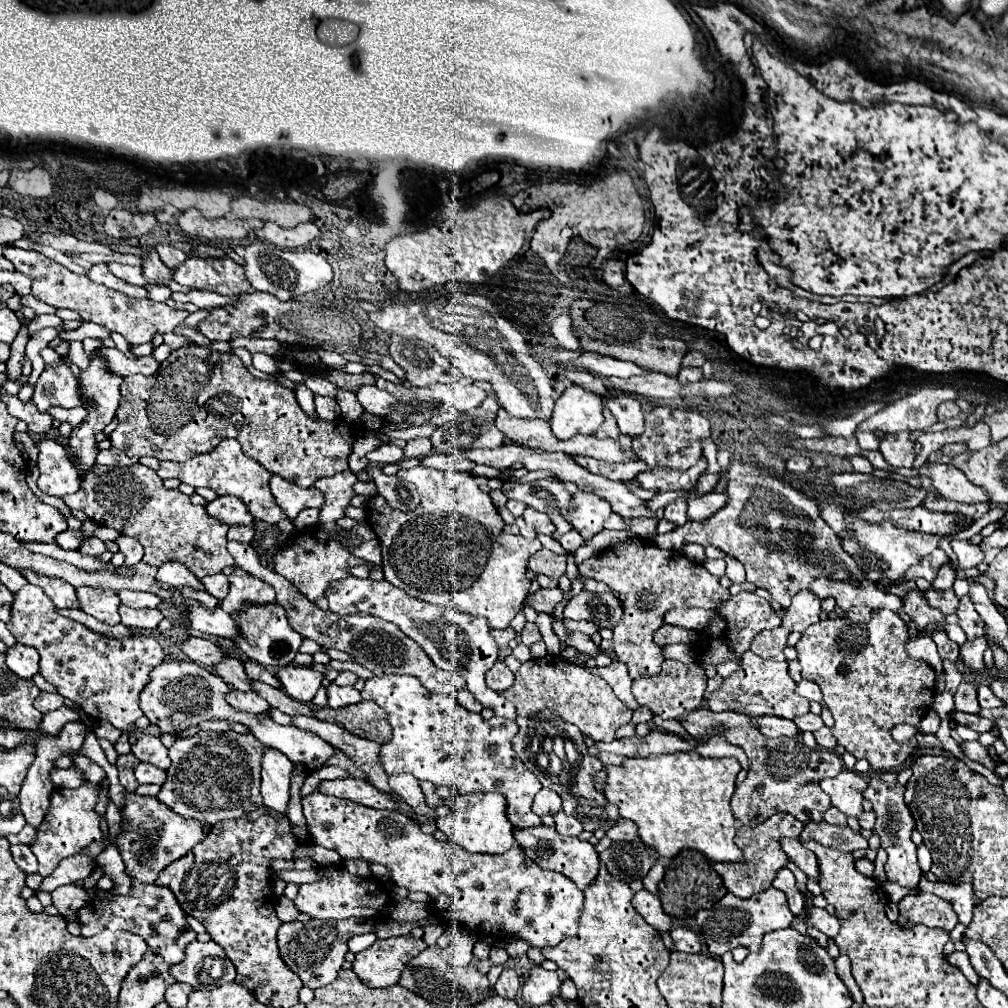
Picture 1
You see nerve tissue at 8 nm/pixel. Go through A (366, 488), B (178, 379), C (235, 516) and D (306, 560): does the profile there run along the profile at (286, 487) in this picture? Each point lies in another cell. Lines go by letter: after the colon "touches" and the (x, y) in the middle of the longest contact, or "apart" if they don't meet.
A: apart
B: touches (292, 482)
C: apart
D: touches (322, 493)

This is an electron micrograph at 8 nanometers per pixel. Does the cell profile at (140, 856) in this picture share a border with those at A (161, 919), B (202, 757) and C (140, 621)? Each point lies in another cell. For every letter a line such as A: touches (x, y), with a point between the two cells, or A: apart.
A: touches (142, 882)
B: touches (179, 813)
C: apart

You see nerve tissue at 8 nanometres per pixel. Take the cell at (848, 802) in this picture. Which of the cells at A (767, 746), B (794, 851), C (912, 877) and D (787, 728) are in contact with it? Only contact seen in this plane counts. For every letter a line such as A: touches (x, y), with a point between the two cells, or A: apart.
A: touches (825, 791)
B: apart
C: touches (864, 789)
D: apart

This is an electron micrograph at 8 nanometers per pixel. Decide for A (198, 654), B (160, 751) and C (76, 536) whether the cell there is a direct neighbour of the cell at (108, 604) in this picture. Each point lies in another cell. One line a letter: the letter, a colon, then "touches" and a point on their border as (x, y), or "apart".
A: apart
B: apart
C: apart

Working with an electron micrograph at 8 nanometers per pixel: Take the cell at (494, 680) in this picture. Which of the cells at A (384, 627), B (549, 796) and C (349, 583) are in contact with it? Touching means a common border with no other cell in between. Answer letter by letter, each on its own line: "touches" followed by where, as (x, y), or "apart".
A: apart
B: apart
C: touches (486, 682)

